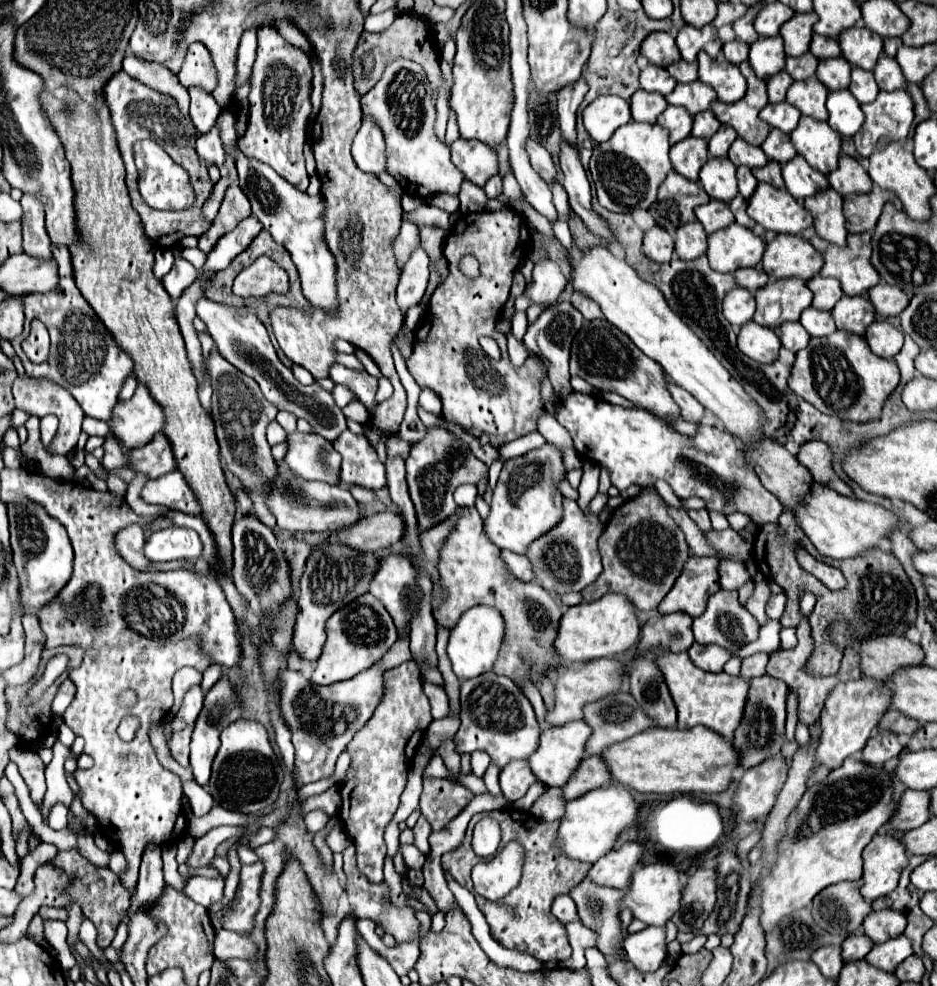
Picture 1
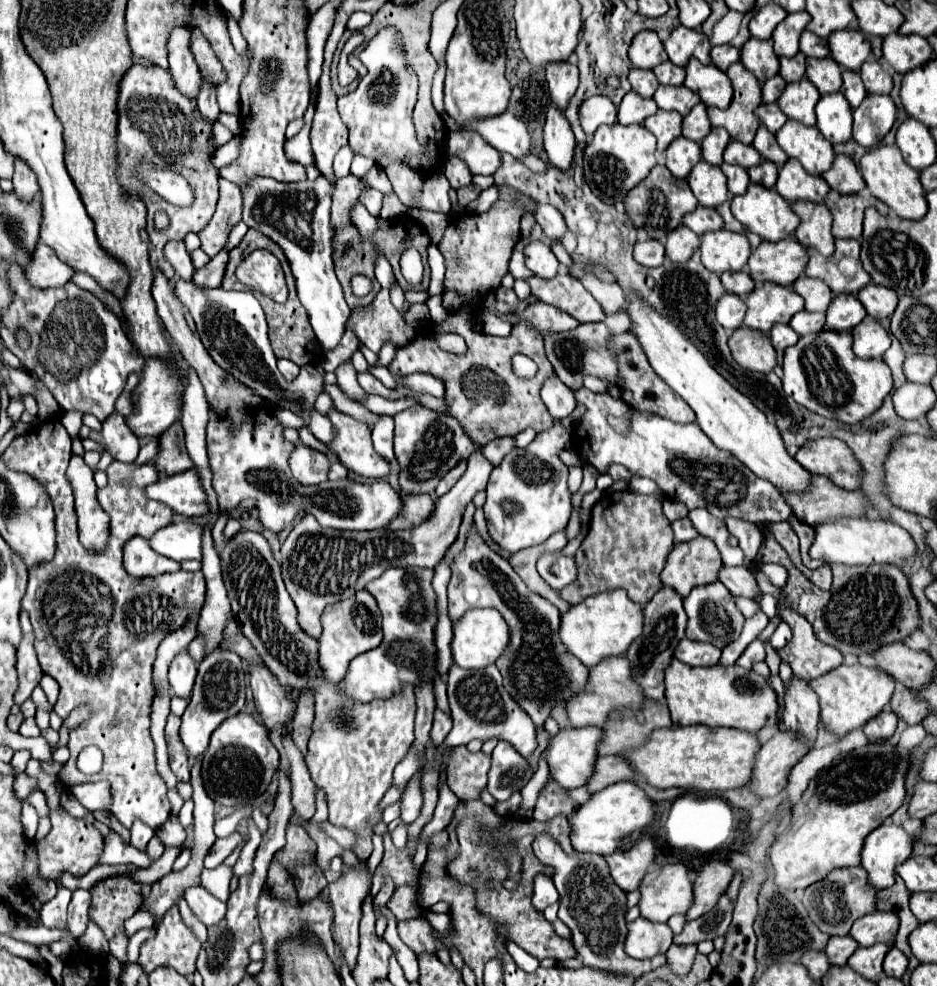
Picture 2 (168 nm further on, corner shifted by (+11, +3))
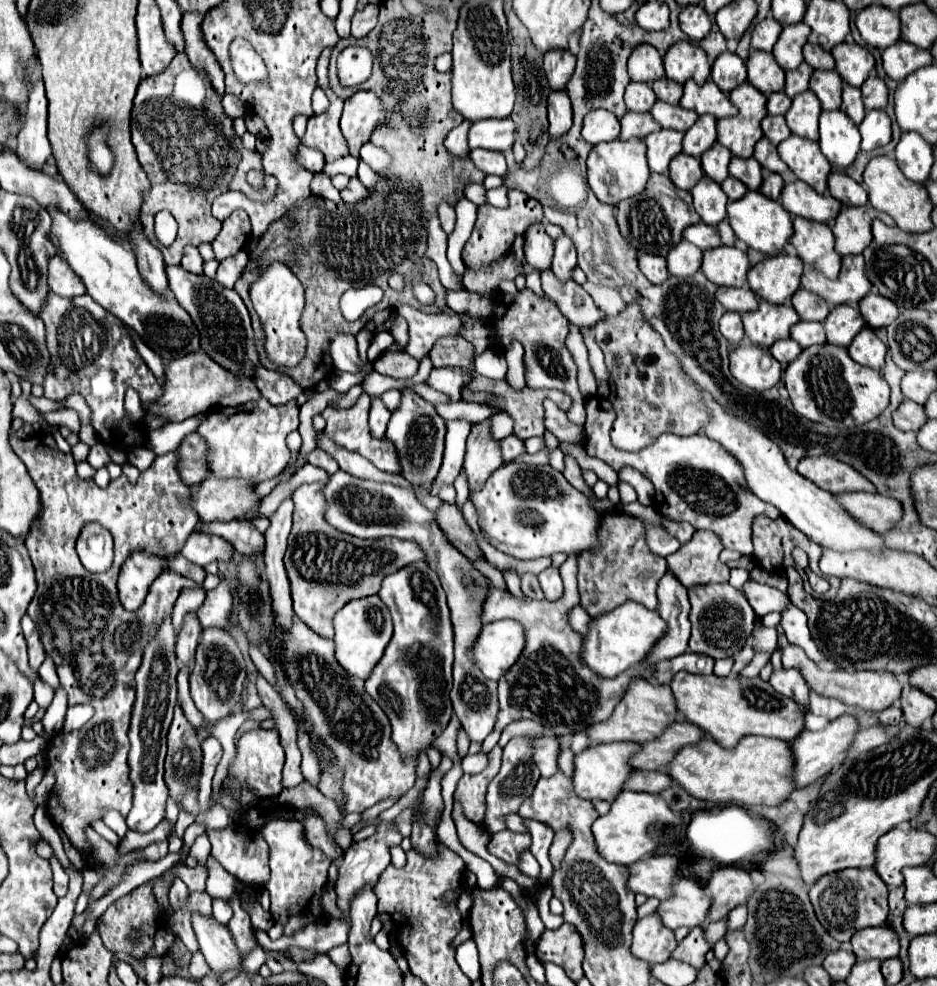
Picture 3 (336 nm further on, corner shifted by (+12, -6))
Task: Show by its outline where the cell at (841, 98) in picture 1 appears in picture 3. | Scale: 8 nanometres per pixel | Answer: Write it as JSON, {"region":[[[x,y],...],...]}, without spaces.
{"region":[[[822,111],[818,143],[832,165],[848,167],[860,151],[860,133],[844,111]]]}

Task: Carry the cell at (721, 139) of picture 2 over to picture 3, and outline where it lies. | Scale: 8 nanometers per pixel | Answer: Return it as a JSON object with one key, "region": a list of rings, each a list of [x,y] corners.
{"region":[[[714,143],[708,151],[702,153],[700,161],[704,167],[704,173],[714,179],[716,183],[722,183],[728,177],[728,161],[730,161],[732,153],[730,149],[722,147],[720,143]]]}

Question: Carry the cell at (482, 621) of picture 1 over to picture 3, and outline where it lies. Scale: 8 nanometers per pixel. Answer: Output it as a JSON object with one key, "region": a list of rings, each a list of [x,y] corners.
{"region":[[[492,621],[482,627],[466,655],[484,673],[484,677],[498,681],[522,653],[522,643],[524,635],[520,623]]]}

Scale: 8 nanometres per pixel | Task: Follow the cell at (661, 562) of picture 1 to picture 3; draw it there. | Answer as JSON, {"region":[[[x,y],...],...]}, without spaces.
{"region":[[[608,511],[600,519],[598,529],[598,543],[596,547],[584,551],[578,557],[578,591],[580,591],[580,605],[586,613],[604,615],[614,607],[636,601],[646,609],[656,609],[656,587],[658,581],[666,573],[666,559],[652,553],[646,543],[646,527],[640,519],[620,513]]]}

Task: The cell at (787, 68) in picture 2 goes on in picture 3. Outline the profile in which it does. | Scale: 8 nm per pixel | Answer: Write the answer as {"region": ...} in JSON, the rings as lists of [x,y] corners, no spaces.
{"region":[[[802,63],[802,65],[800,65],[798,69],[794,69],[794,71],[786,71],[784,93],[786,93],[788,97],[794,97],[794,95],[806,91],[806,89],[808,89],[808,79],[810,79],[812,71],[814,71],[814,69],[812,69],[810,65],[806,65],[806,63]]]}

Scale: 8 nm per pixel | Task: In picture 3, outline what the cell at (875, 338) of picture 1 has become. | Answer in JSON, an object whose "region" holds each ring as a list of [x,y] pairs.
{"region":[[[864,327],[854,337],[848,351],[856,363],[872,367],[872,369],[882,369],[882,363],[886,357],[886,345],[876,337],[876,333],[870,327]]]}

